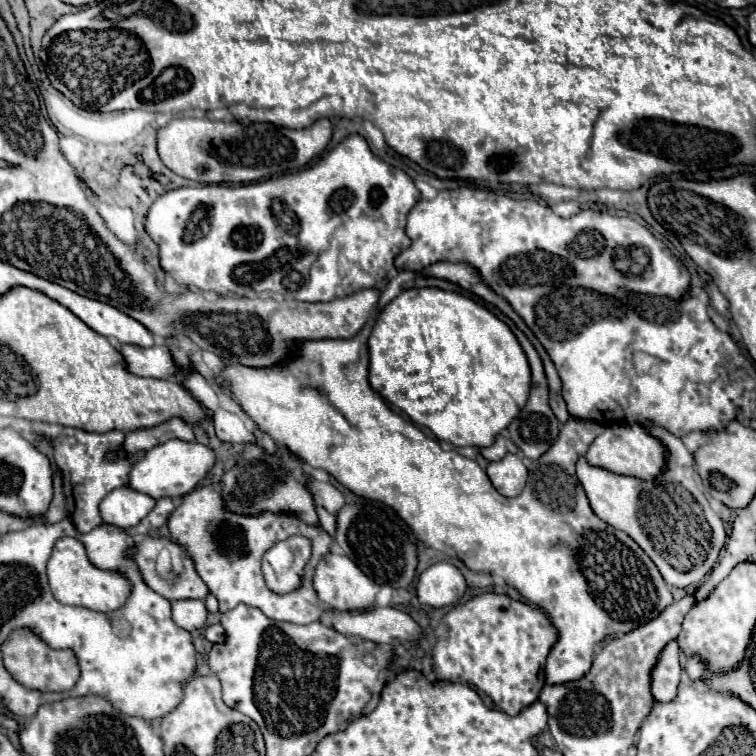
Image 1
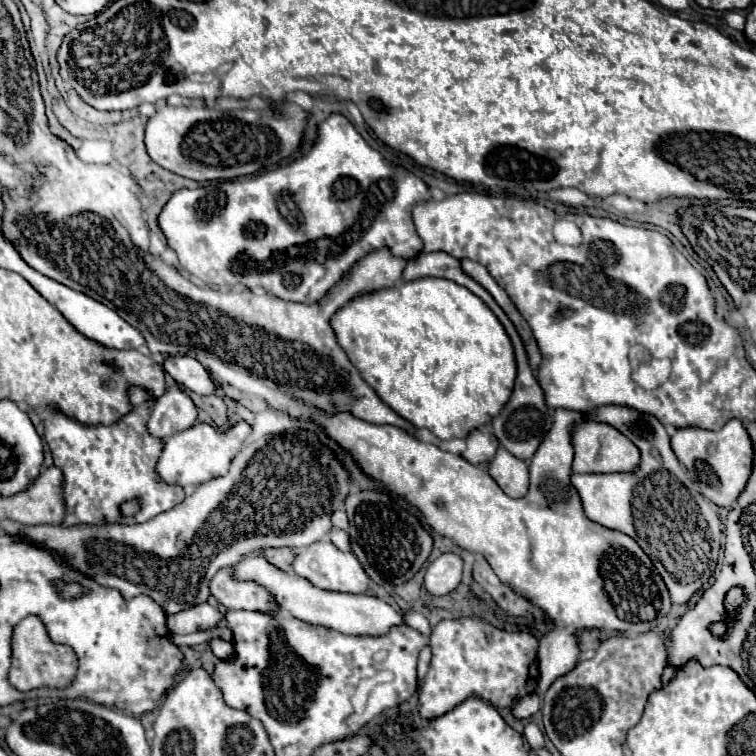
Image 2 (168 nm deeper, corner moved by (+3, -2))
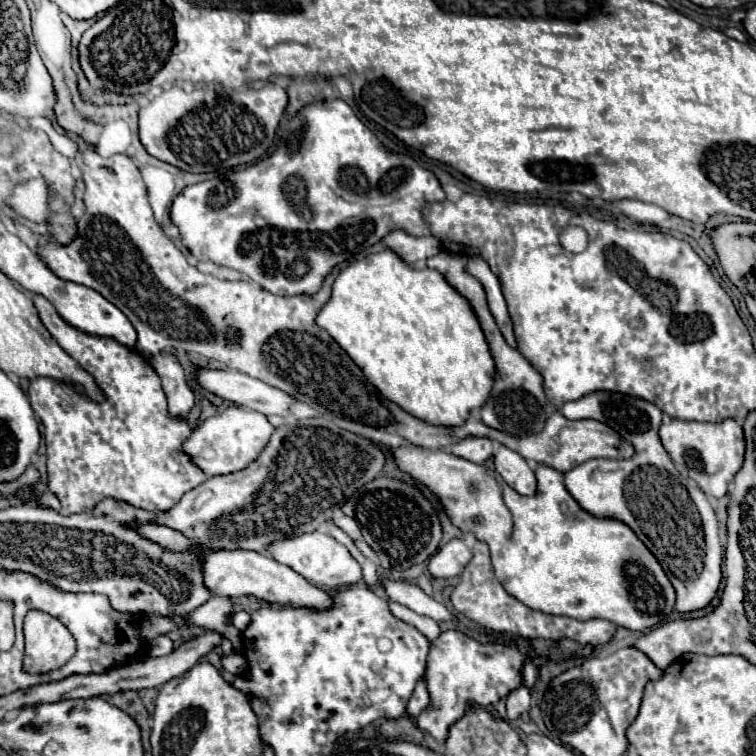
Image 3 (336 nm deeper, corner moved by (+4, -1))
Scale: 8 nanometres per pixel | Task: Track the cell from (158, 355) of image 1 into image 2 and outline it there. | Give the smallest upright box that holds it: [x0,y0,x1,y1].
[161,356,215,394]

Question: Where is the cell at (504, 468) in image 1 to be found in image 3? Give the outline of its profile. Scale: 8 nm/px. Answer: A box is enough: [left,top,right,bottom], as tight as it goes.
[494,447,536,495]

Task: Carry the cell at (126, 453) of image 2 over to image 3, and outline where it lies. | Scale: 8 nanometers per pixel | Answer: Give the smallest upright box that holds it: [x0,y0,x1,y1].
[28,293,208,515]

